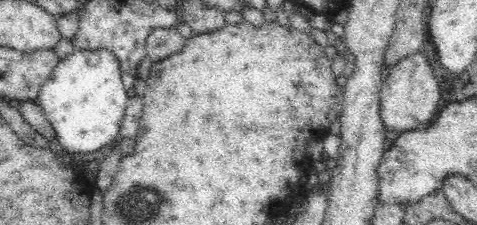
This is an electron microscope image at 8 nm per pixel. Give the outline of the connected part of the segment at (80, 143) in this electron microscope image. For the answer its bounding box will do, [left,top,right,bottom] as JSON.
[36,49,129,153]

